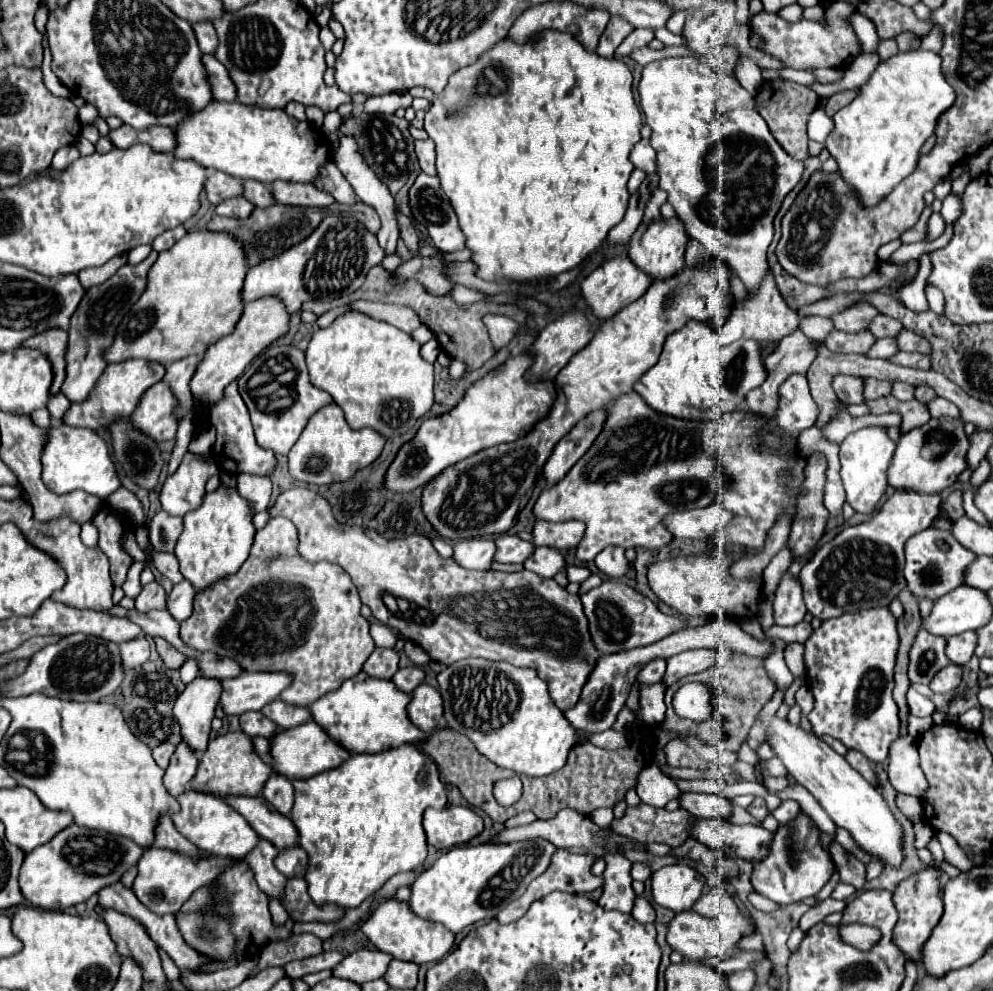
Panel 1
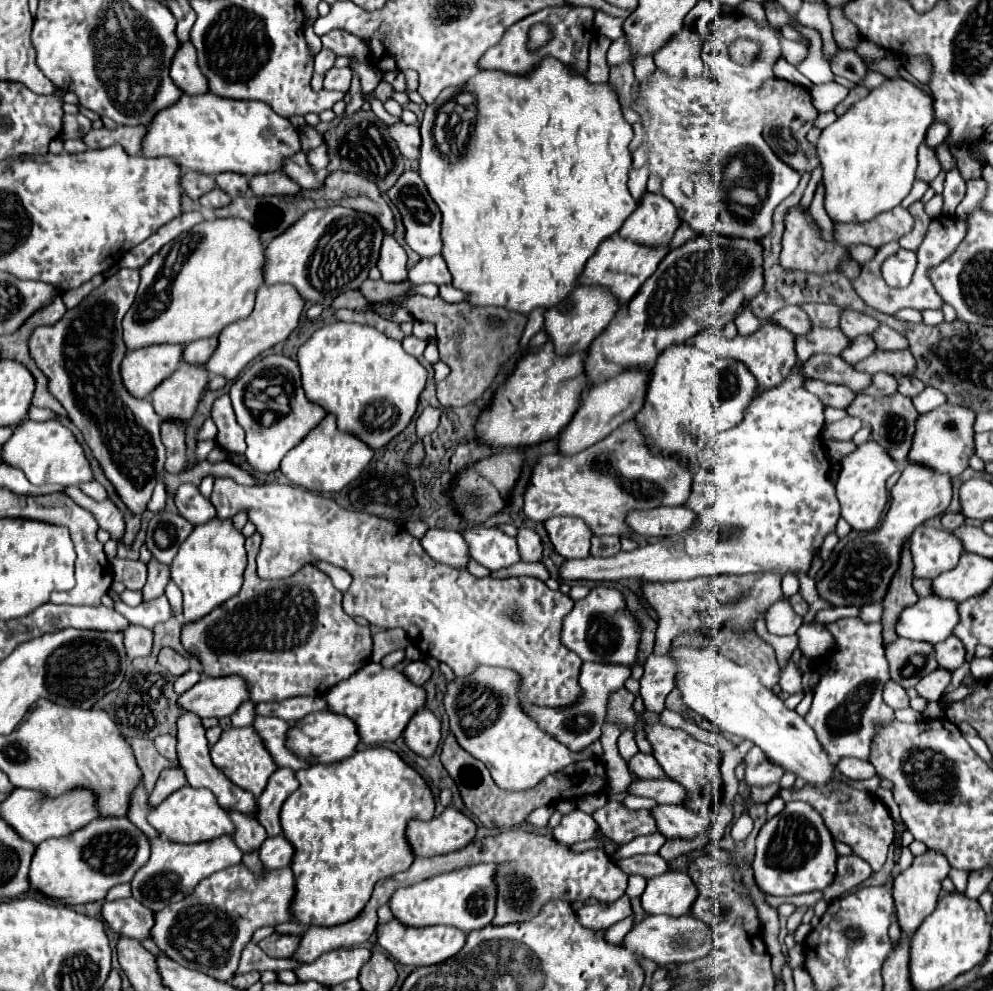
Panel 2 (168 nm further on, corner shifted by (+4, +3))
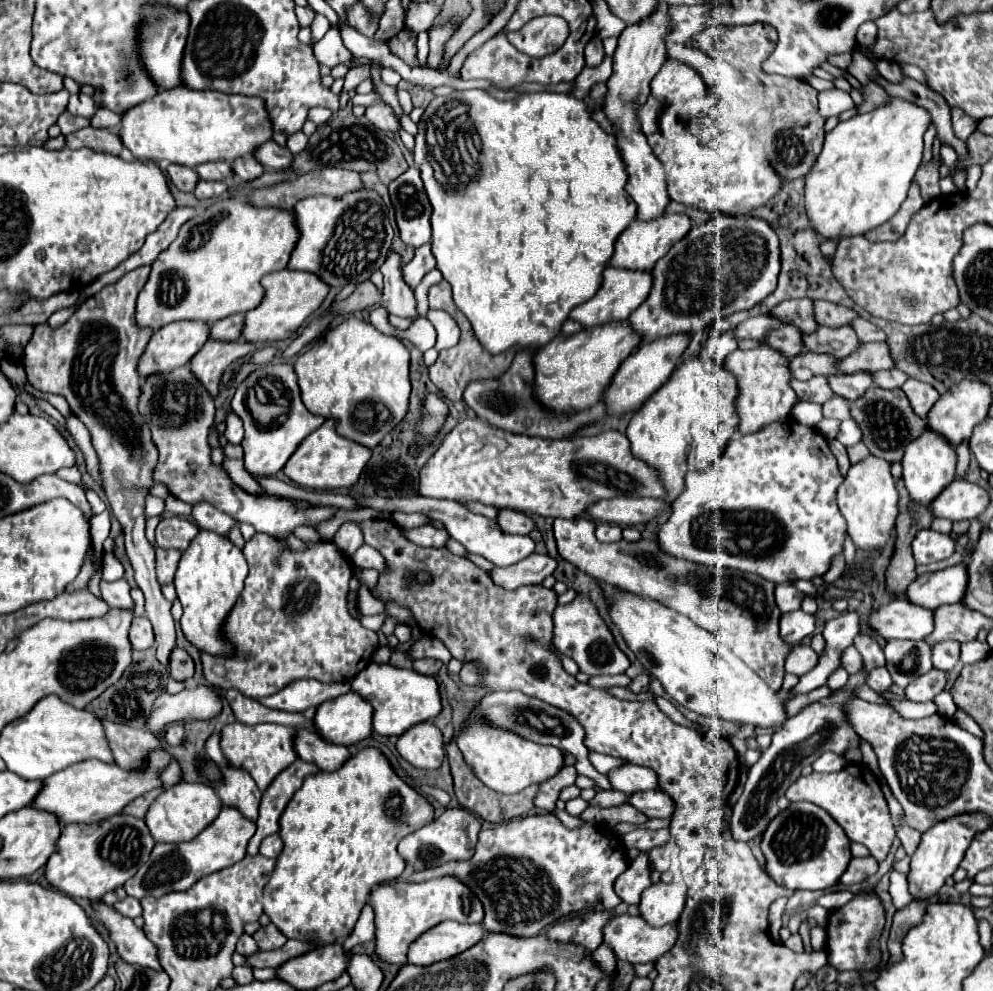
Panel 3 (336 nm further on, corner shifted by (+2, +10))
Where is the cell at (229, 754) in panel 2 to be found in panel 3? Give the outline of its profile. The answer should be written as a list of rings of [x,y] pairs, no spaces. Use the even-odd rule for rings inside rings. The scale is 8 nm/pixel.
[[[230,723],[222,729],[222,753],[226,757],[226,763],[230,767],[238,767],[242,771],[248,771],[256,785],[264,791],[272,779],[286,769],[292,761],[296,761],[296,753],[292,749],[292,739],[294,739],[294,729],[276,725],[276,723],[260,723],[260,725],[244,725],[244,723]]]

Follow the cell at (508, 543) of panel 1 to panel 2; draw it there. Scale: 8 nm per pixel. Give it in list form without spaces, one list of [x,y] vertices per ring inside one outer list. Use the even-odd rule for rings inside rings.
[[[478,524],[462,528],[460,534],[468,544],[470,556],[488,570],[500,570],[520,562],[516,540],[498,528],[486,528]]]

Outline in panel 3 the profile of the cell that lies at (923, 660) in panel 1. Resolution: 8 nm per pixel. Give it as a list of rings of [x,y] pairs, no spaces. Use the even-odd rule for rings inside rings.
[[[886,641],[886,669],[898,687],[908,687],[918,675],[932,669],[932,647],[926,641]]]

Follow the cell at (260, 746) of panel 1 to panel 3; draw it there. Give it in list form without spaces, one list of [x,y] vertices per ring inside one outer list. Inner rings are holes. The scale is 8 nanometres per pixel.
[[[364,747],[332,773],[318,771],[308,775],[302,789],[294,793],[280,817],[284,849],[276,861],[274,875],[264,889],[264,911],[288,939],[316,939],[318,945],[326,945],[334,943],[340,935],[346,937],[354,929],[372,887],[392,881],[404,871],[406,861],[396,851],[398,841],[430,821],[432,805],[396,775],[378,747]]]

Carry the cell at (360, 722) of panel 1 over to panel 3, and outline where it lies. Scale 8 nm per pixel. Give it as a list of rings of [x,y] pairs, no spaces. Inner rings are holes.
[[[370,663],[352,679],[350,687],[374,707],[372,725],[378,735],[402,735],[412,725],[434,719],[442,711],[436,679],[420,675],[414,669],[398,669],[388,663]]]

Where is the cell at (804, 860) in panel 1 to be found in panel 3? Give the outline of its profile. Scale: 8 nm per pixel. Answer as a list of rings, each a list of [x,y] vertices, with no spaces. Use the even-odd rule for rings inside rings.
[[[790,803],[788,809],[780,811],[768,825],[762,835],[762,853],[766,857],[766,873],[778,883],[788,889],[828,889],[838,883],[840,875],[846,871],[850,855],[850,839],[846,837],[844,829],[820,807],[814,803]]]

